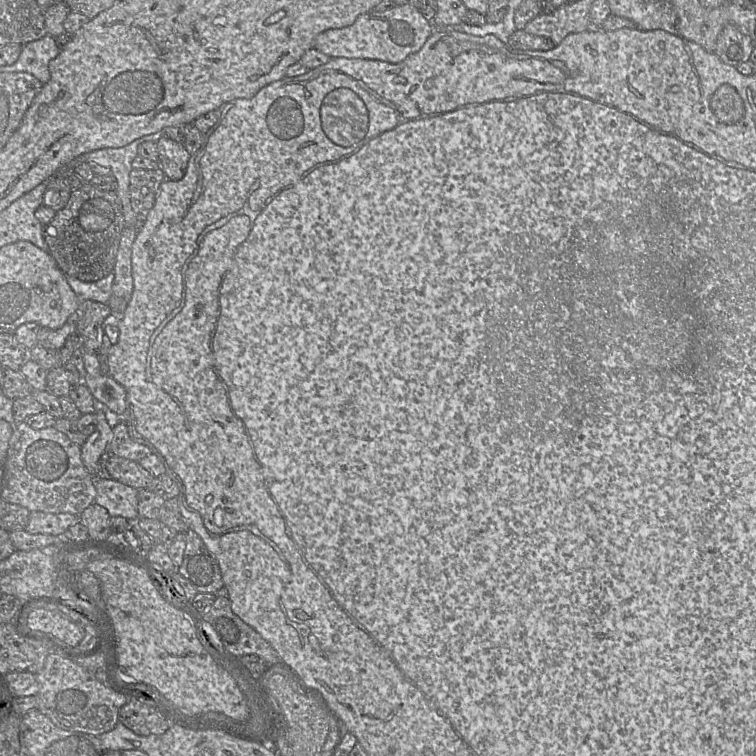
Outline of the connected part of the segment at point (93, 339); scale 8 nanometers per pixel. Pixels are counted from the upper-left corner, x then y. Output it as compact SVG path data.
M91 300L80 302L74 317L81 346L87 352L98 353L102 345L103 322L110 314L108 303Z

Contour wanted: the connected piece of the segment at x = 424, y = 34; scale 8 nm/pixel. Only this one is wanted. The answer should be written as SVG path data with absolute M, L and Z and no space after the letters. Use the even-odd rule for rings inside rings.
M395 5L384 12L364 13L350 26L320 33L315 39L314 48L330 58L361 58L400 63L421 50L434 29L432 21L428 21L420 9L410 5Z

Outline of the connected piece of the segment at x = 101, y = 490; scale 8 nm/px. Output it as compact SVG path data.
M95 478L95 502L106 508L111 517L124 517L130 522L139 519L138 489L113 478Z

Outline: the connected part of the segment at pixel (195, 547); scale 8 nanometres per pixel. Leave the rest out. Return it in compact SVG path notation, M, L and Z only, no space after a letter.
M194 530L185 532L185 542L184 558L178 572L189 579L198 592L216 593L224 586L217 561Z

